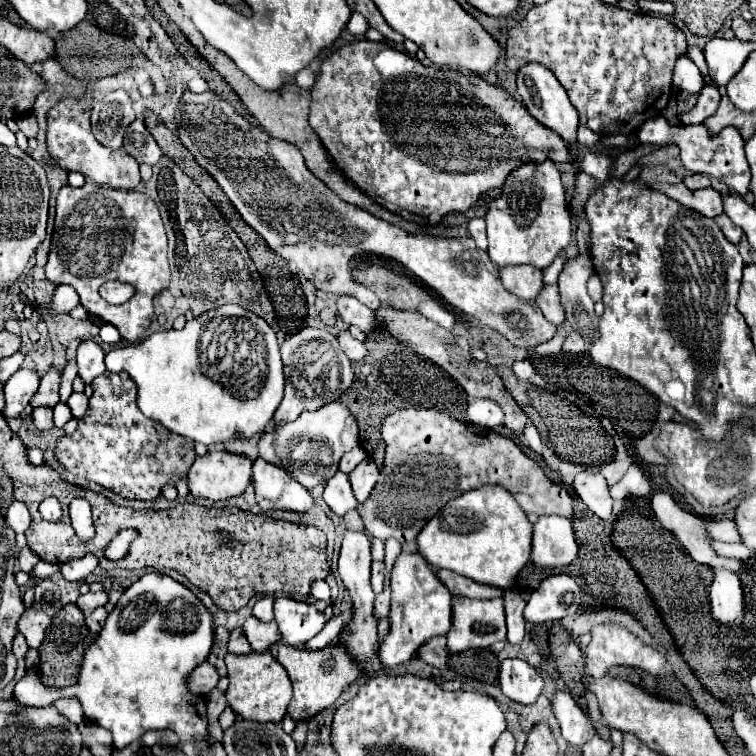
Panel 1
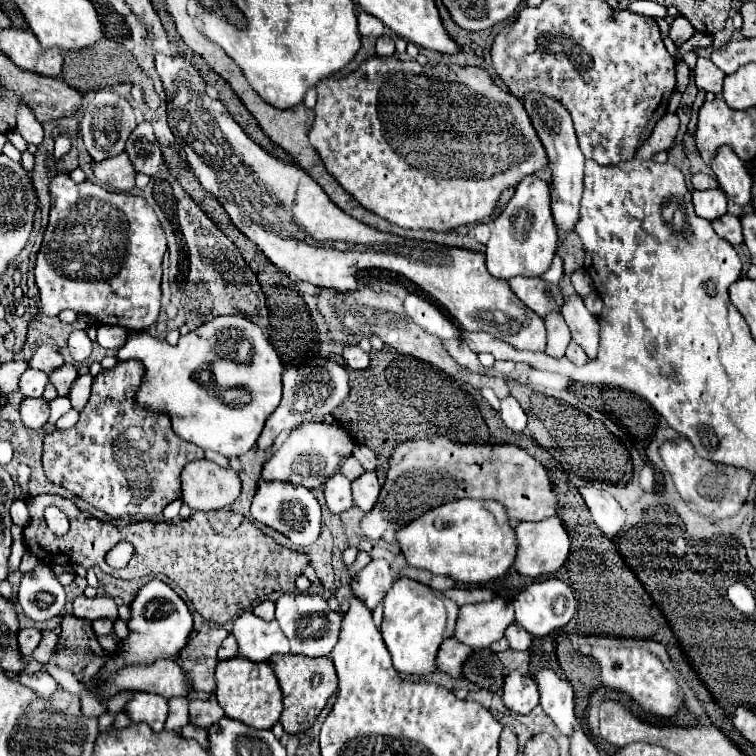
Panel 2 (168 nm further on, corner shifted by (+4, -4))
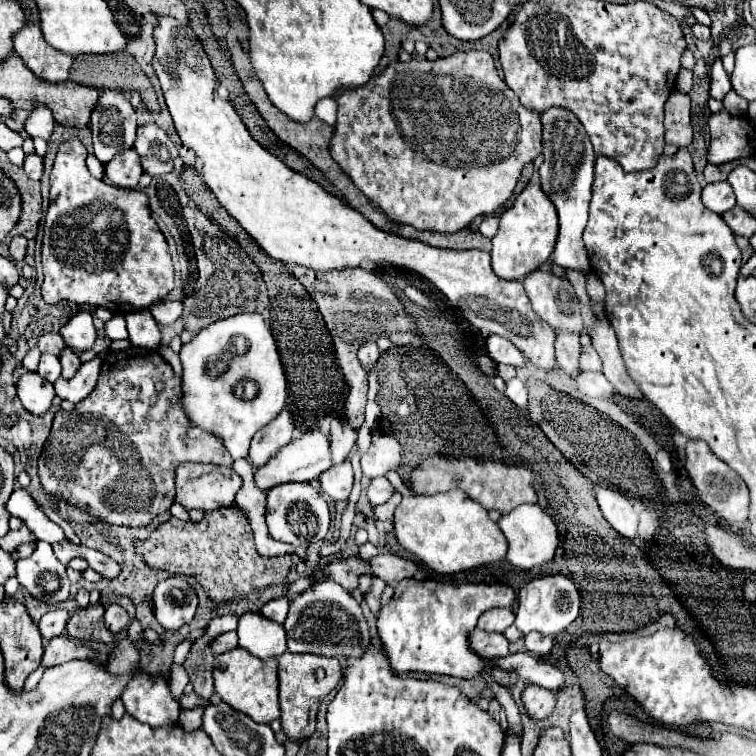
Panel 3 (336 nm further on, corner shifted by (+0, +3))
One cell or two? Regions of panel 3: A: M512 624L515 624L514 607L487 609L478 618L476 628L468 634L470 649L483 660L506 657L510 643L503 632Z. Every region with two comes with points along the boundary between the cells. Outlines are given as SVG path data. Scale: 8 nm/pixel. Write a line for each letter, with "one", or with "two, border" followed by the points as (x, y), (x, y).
A: two, border (476, 628), (489, 632), (502, 633)

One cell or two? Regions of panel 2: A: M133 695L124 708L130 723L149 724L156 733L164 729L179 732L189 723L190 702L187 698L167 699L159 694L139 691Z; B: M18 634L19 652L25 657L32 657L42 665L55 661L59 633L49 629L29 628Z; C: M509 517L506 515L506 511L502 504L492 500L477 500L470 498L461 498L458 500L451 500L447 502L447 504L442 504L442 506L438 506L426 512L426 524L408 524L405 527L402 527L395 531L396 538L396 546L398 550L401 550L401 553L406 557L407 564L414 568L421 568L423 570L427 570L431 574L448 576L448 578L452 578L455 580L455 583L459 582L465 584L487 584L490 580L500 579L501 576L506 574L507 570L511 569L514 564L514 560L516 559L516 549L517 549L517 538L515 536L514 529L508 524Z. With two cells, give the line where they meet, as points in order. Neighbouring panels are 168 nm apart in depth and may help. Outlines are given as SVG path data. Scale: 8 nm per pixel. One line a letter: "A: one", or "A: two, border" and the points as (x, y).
A: two, border (168, 699), (167, 717), (164, 723), (165, 728)
B: two, border (44, 630), (42, 638), (33, 649), (31, 656)
C: one

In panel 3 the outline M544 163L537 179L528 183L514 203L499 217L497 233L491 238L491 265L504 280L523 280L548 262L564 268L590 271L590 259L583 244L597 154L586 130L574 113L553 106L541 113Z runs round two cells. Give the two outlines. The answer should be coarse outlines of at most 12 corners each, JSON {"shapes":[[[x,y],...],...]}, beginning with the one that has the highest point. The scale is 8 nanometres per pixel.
{"shapes":[[[541,113],[537,179],[559,217],[551,262],[590,271],[583,244],[597,154],[574,113]],[[536,178],[491,238],[498,277],[550,262],[559,217]]]}

